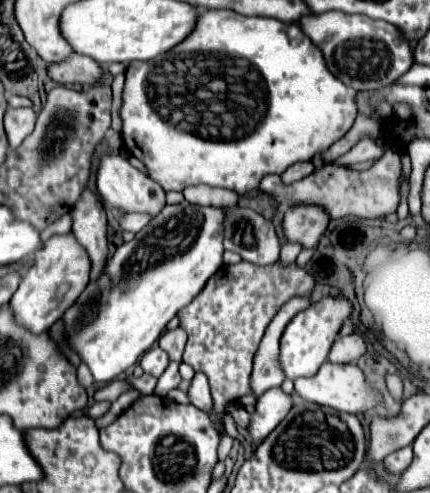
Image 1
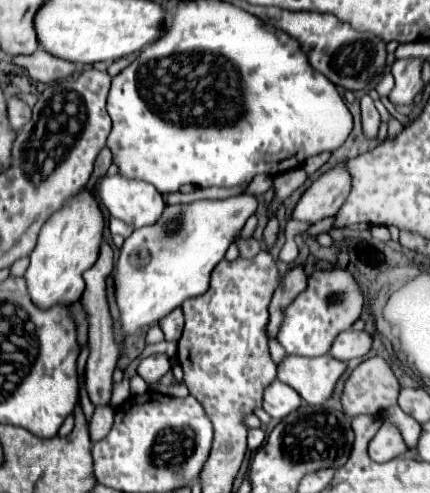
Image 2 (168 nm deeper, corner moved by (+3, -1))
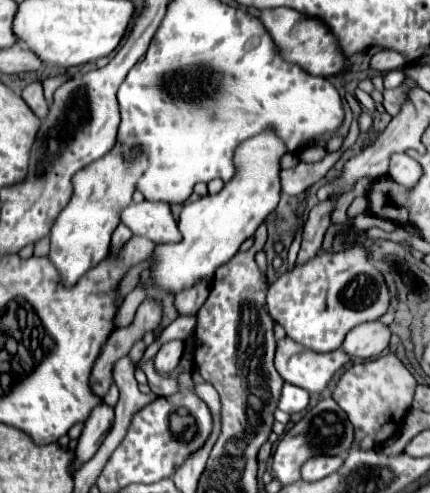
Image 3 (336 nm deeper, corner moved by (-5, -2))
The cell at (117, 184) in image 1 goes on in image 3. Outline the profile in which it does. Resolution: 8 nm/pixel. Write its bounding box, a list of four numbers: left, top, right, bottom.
[122,202,180,244]

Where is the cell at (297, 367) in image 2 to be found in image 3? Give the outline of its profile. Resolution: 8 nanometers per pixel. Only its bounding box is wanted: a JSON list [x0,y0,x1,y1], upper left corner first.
[276,338,350,394]

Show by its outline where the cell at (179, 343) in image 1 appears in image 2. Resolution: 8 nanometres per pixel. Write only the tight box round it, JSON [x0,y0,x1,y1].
[160,309,184,341]

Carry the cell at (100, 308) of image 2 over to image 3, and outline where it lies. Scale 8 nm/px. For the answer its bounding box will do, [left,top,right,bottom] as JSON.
[74,404,114,472]

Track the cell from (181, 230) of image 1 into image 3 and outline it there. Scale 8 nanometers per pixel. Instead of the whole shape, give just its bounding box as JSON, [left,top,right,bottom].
[152,130,286,294]

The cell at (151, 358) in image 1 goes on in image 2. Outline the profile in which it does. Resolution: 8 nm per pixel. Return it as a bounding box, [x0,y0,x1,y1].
[136,353,170,383]

